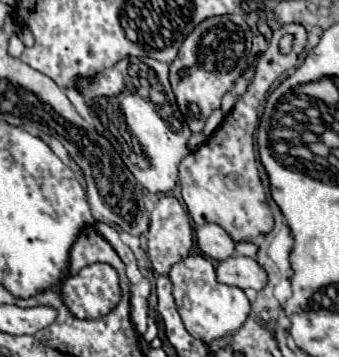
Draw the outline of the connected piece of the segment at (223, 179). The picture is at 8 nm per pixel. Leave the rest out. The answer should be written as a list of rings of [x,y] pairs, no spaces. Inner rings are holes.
[[[286,25],[274,31],[268,51],[258,59],[254,79],[248,85],[248,91],[240,95],[234,109],[224,117],[222,125],[202,143],[196,151],[188,153],[180,163],[180,187],[182,197],[188,207],[190,217],[196,225],[216,223],[220,225],[234,243],[254,241],[258,235],[268,233],[274,227],[270,207],[266,203],[266,193],[258,177],[256,157],[254,157],[254,131],[258,127],[258,105],[266,97],[268,89],[284,71],[294,67],[298,53],[306,45],[306,31],[302,25]],[[292,35],[292,51],[280,55],[280,39]]]

